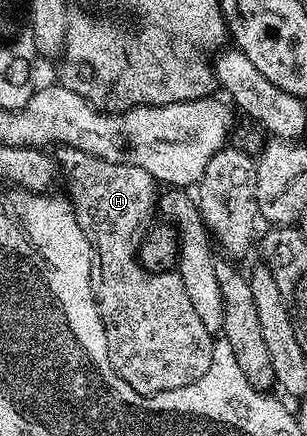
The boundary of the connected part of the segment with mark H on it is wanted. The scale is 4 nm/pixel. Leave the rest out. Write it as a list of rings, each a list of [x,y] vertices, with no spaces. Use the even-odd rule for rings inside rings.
[[[68,145],[58,146],[53,156],[62,176],[64,173],[75,188],[69,194],[71,210],[93,242],[91,290],[95,293],[95,305],[99,308],[105,327],[109,363],[113,371],[117,371],[117,375],[121,375],[121,379],[125,379],[125,383],[129,383],[129,387],[133,387],[133,391],[143,397],[152,397],[154,393],[161,391],[173,391],[201,379],[201,375],[209,371],[209,363],[213,363],[213,334],[205,327],[205,323],[201,323],[197,311],[193,311],[193,303],[189,303],[189,294],[185,292],[185,283],[181,283],[178,272],[151,273],[140,265],[137,256],[139,238],[145,226],[152,220],[151,212],[154,214],[157,209],[155,178],[141,167],[109,163]]]

